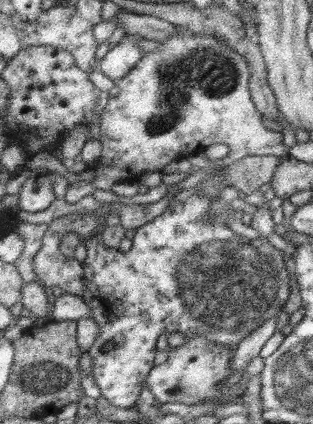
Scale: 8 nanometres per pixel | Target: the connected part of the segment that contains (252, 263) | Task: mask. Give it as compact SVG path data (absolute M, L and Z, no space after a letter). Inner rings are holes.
M193 193L184 202L173 201L157 218L153 218L147 224L143 224L143 226L137 228L132 239L132 247L127 252L115 250L115 248L105 248L105 244L101 240L101 233L95 234L91 238L82 239L87 254L82 263L85 290L83 290L83 296L81 297L91 307L90 318L97 323L101 333L88 351L94 363L92 378L100 389L102 398L105 398L113 407L131 408L136 406L142 388L145 386L147 375L154 368L154 359L157 351L156 343L161 335L168 337L169 333L178 331L186 335L187 338L188 336L203 336L214 342L214 344L235 348L245 336L248 336L253 330L263 324L263 322L272 318L275 313L279 313L289 298L291 292L289 272L287 272L287 264L283 261L282 252L267 242L262 244L255 243L249 240L249 238L235 233L229 226L219 224L219 222L211 224L211 220L209 220L209 209L211 209L209 200L203 198L198 193ZM108 342L113 342L115 347L113 350L109 350L109 352L103 352L102 349Z

